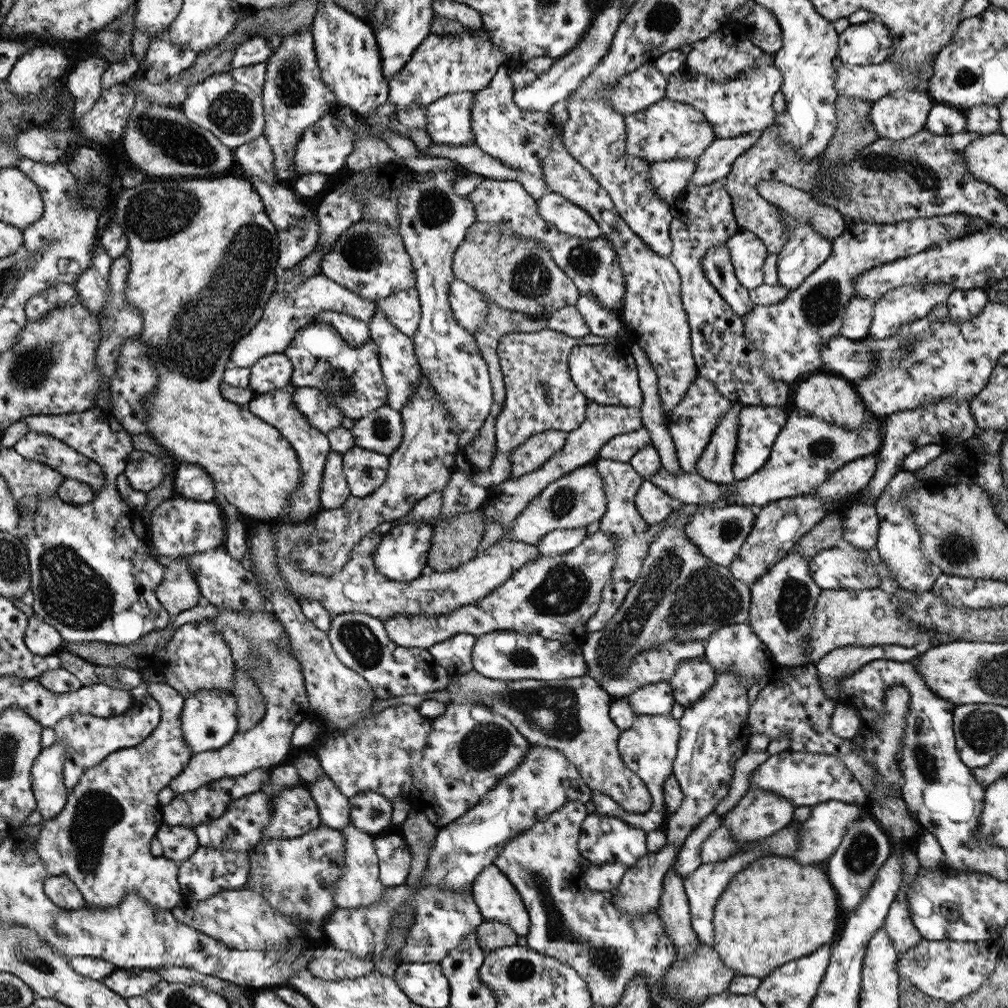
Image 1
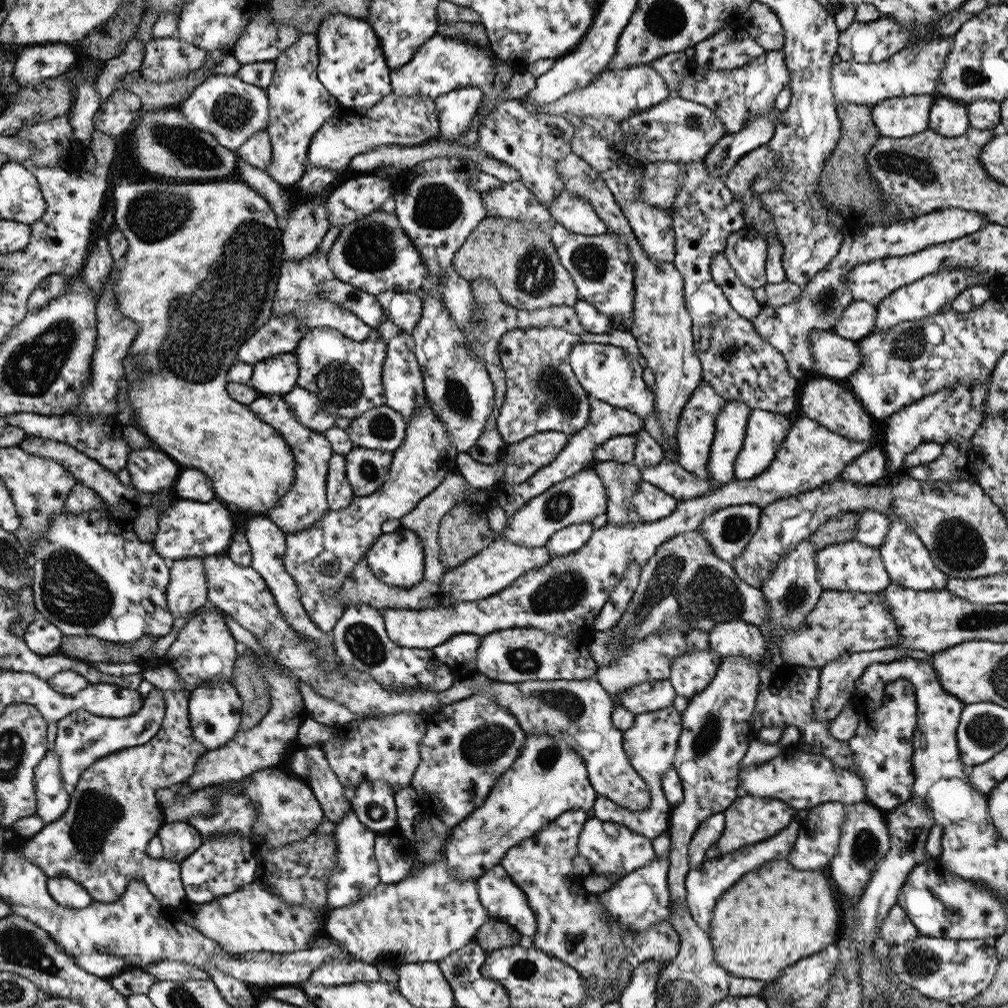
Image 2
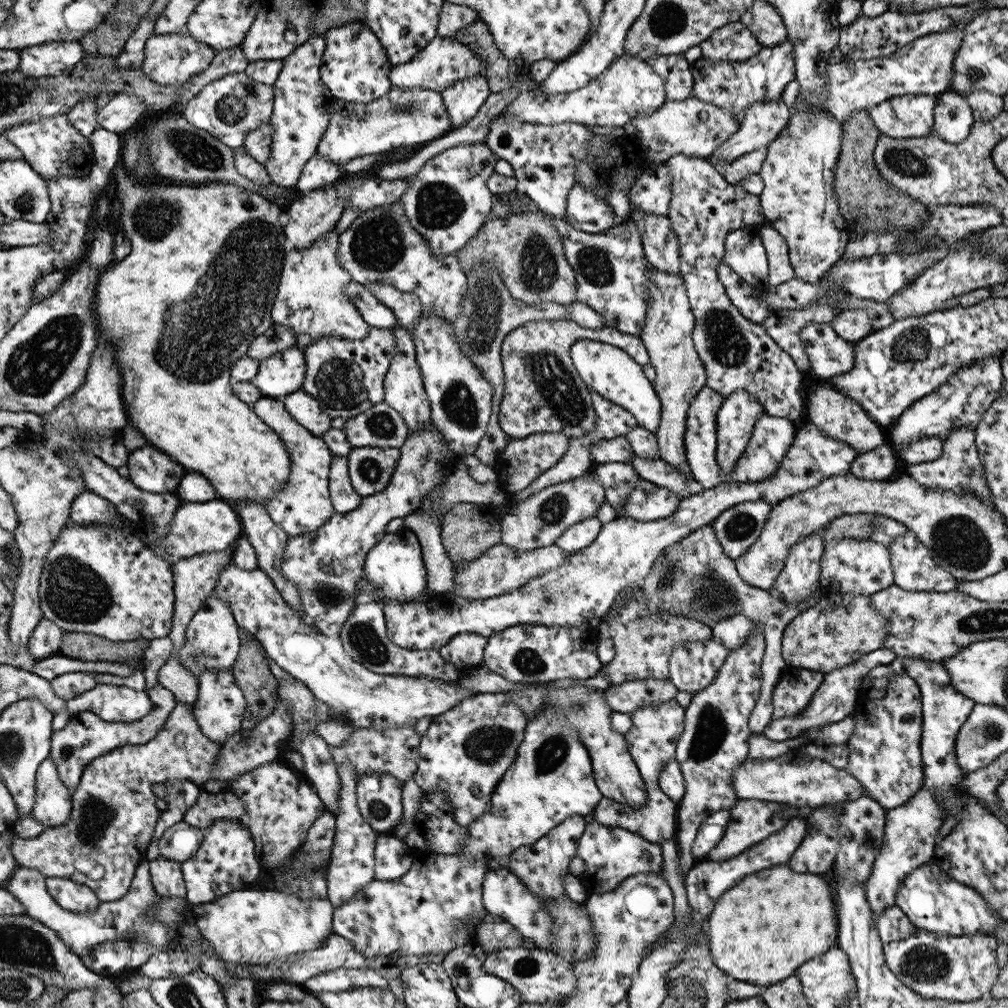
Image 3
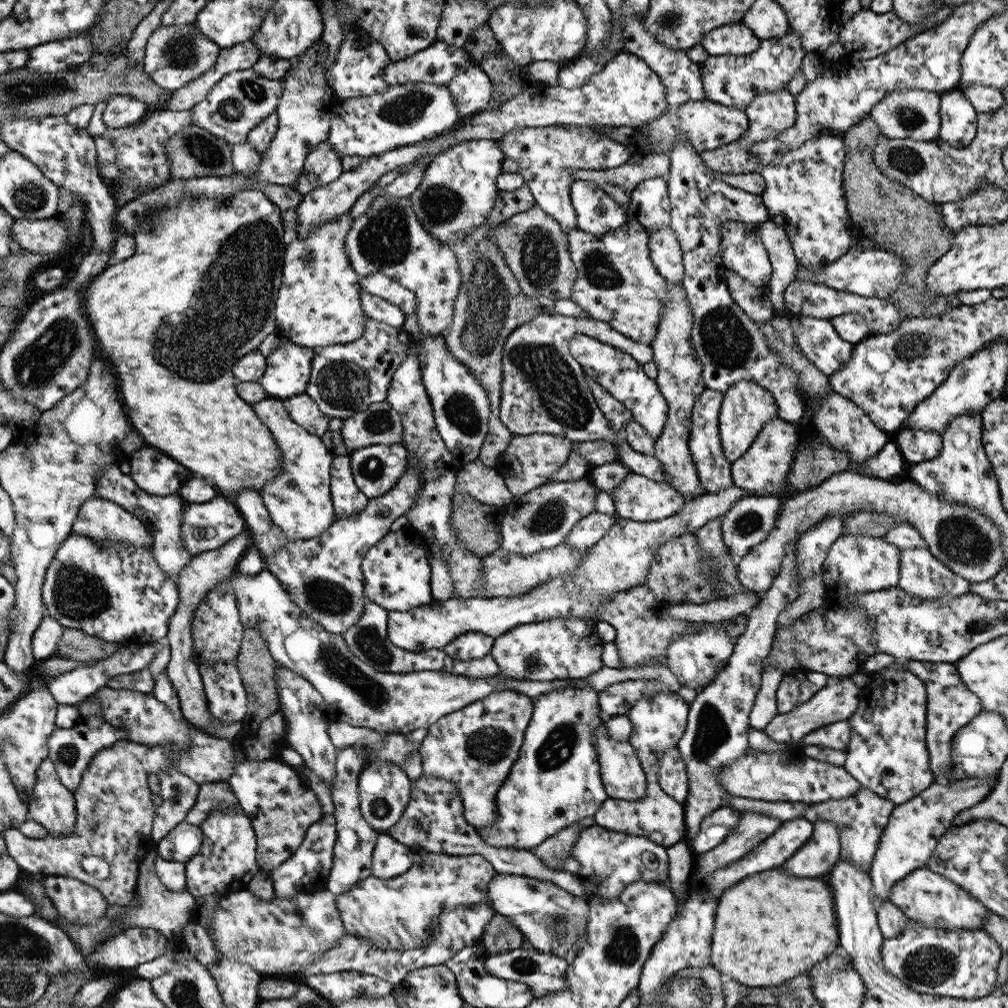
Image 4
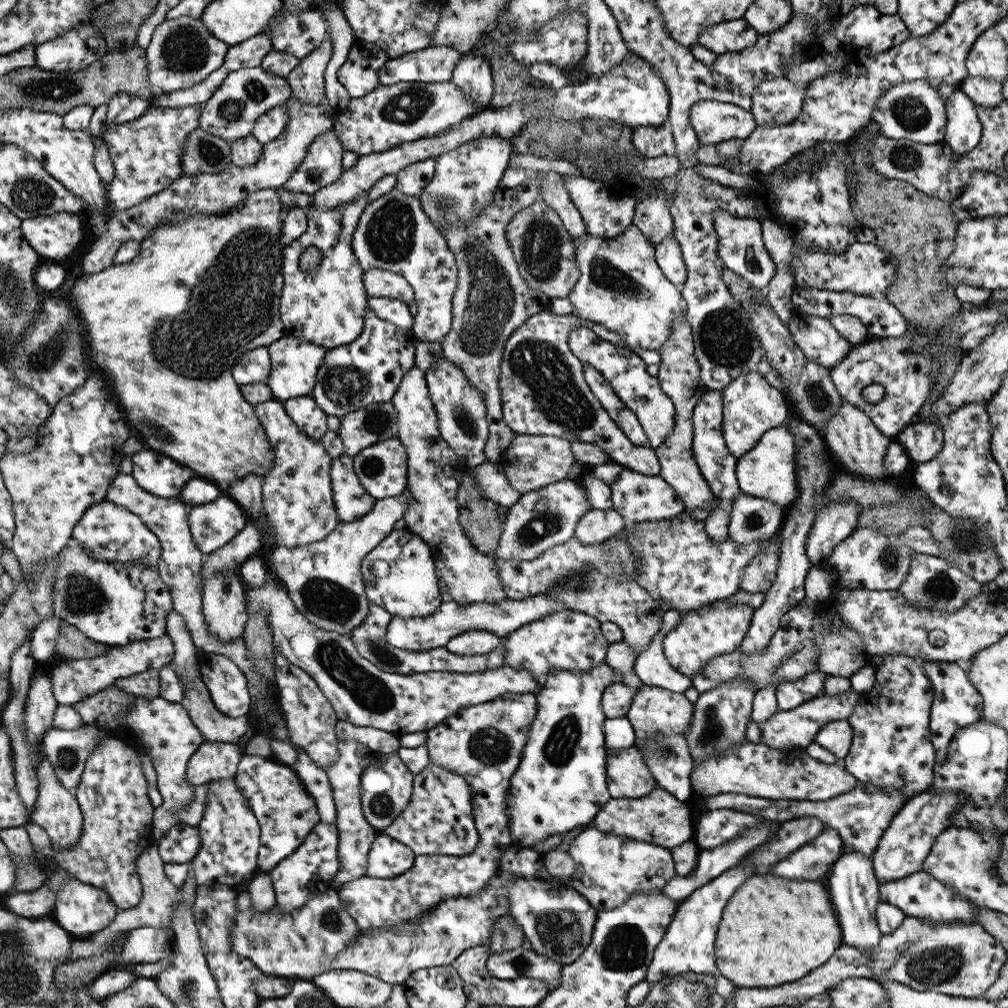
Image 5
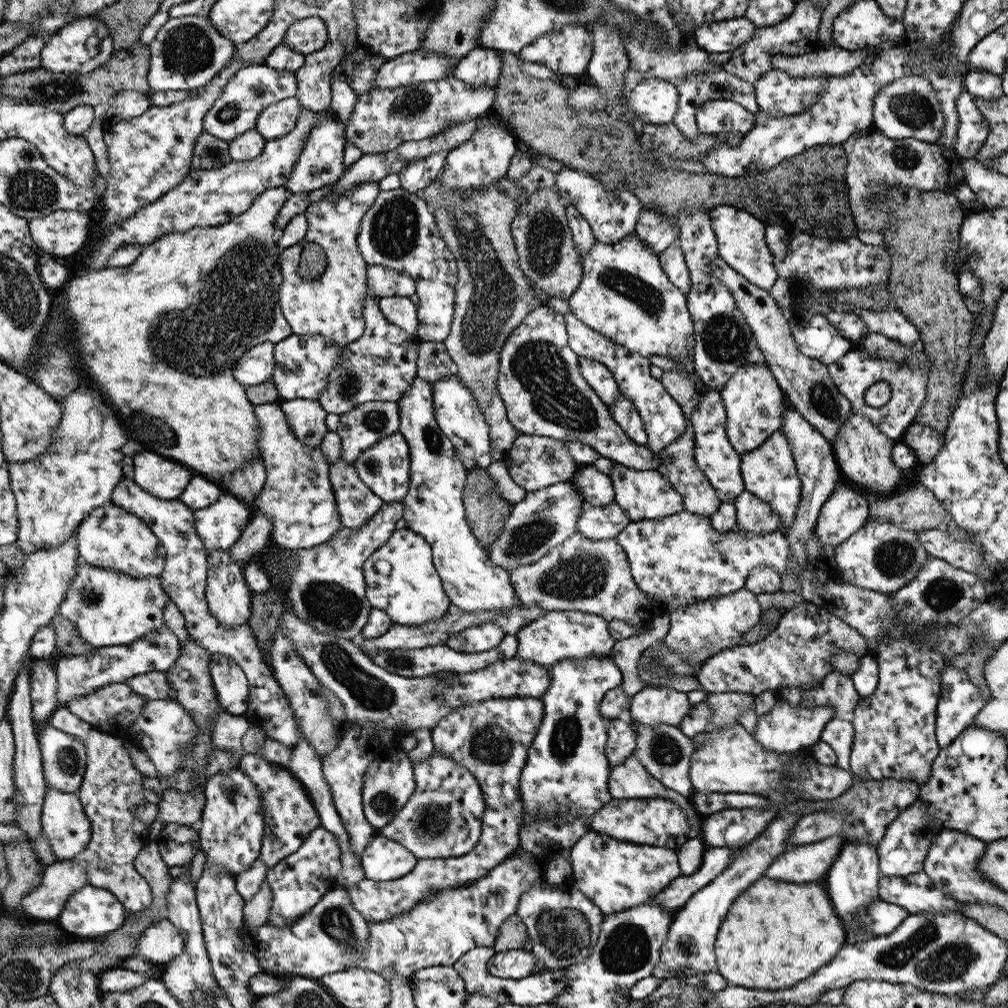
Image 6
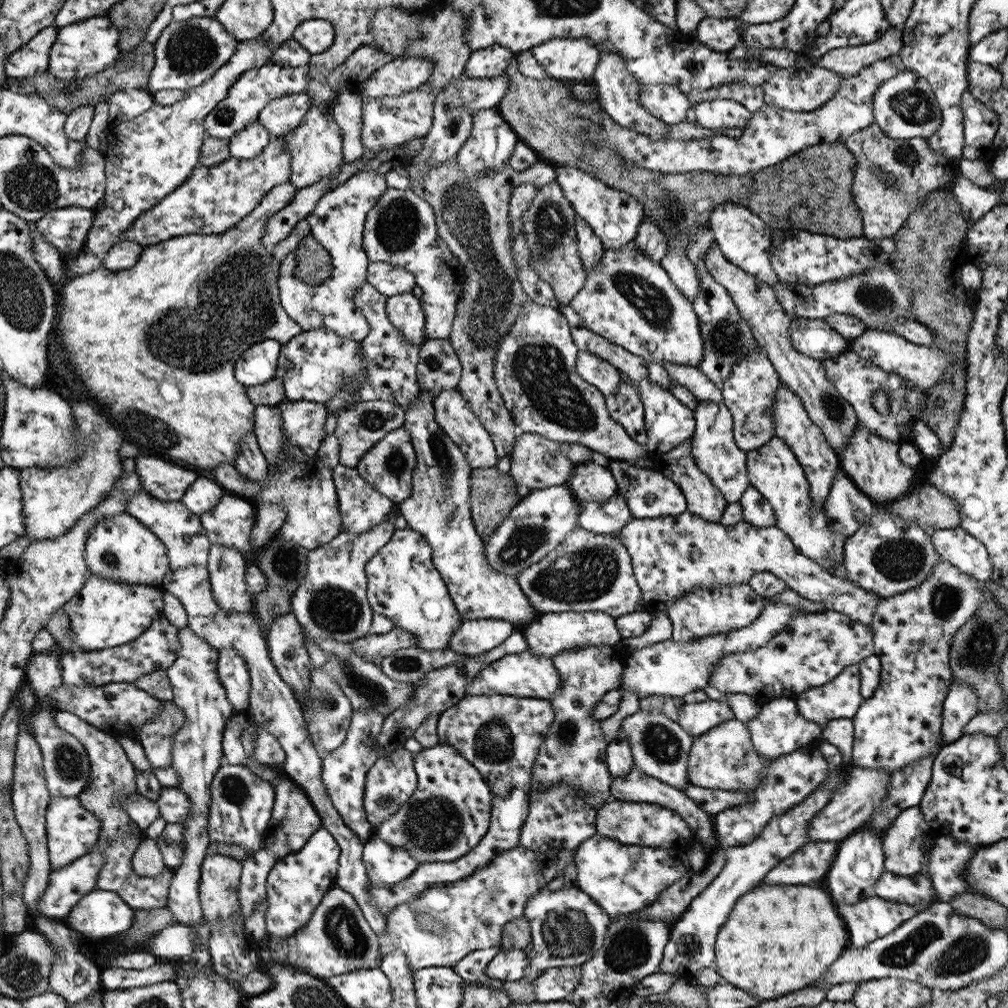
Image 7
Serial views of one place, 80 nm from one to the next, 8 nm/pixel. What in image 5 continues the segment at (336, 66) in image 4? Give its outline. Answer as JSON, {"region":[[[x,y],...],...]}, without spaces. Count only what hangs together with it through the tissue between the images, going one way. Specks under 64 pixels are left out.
{"region":[[[354,35],[347,59],[336,76],[351,98],[360,98],[381,85],[379,72],[389,56],[384,49]]]}

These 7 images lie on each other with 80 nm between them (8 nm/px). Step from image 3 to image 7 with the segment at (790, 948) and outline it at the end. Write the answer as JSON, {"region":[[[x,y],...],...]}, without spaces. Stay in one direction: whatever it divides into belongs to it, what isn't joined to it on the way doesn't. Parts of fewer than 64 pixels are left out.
{"region":[[[762,882],[734,904],[726,924],[721,926],[715,940],[714,968],[723,982],[753,994],[760,1002],[774,1000],[812,985],[840,958],[848,945],[845,922],[824,890],[810,886],[770,886]]]}

